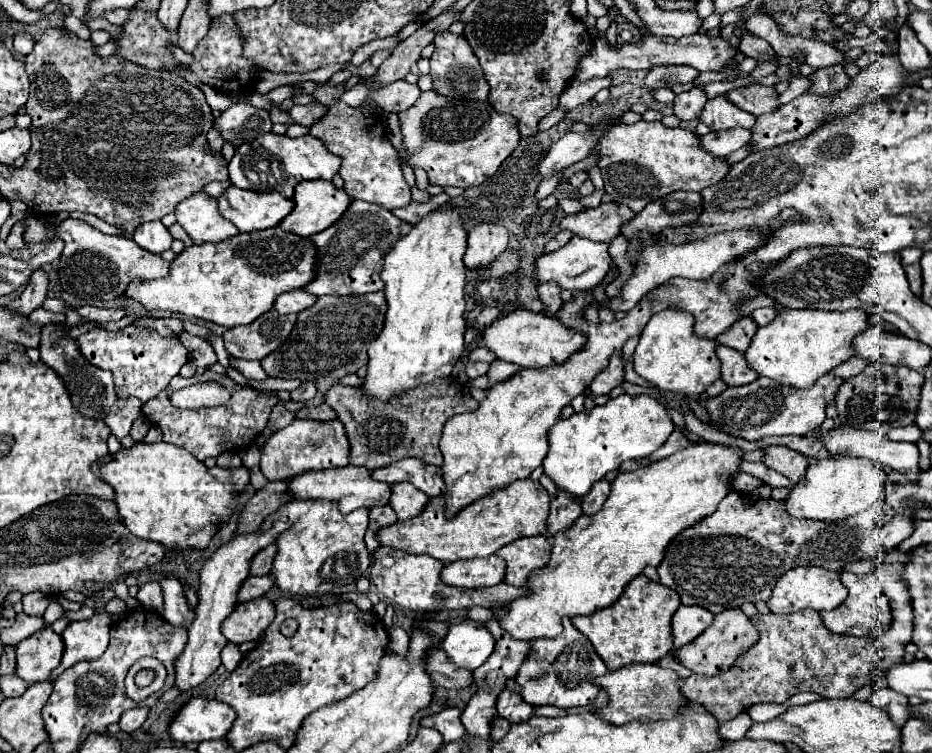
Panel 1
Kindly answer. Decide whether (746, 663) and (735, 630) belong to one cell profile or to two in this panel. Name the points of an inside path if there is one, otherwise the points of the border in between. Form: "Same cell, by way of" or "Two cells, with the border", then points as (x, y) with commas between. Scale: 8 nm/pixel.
Two cells, with the border (728, 670), (728, 667), (732, 666), (732, 661), (738, 655), (744, 654), (744, 651), (750, 650), (755, 646), (759, 638)

